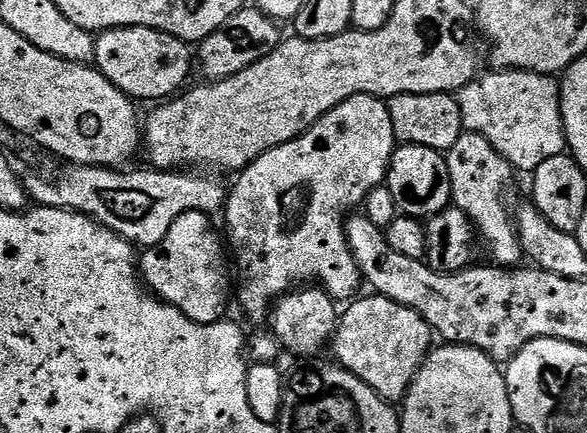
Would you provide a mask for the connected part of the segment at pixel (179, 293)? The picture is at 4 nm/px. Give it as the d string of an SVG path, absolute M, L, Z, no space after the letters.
M184 212L159 244L146 248L138 260L138 272L155 297L183 311L193 322L204 325L222 320L227 301L231 299L229 257L212 221L207 213Z

